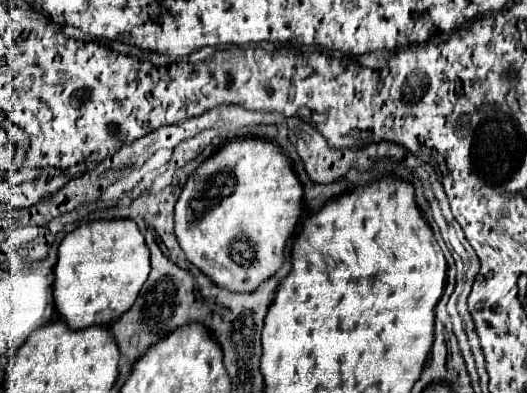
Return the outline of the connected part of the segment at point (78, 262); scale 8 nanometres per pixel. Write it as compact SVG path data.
M91 220L81 224L59 244L53 284L57 312L75 330L93 324L109 326L135 304L149 272L149 248L133 220Z

